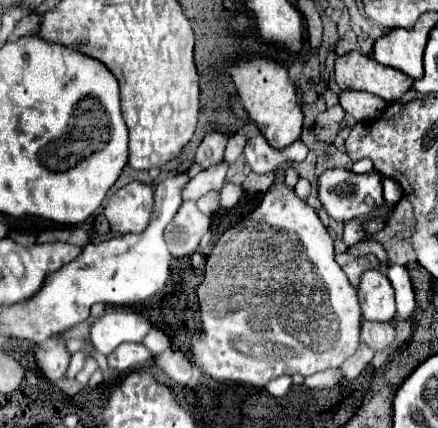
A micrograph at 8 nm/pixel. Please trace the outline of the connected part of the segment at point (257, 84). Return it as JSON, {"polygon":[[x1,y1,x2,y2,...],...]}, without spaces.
{"polygon":[[246,59,234,63,234,67,230,67,230,75,244,109,258,127,264,127,262,133,272,147,282,149,300,137,304,113,296,97,296,87,290,83,288,71,282,67,282,63,272,59]]}

